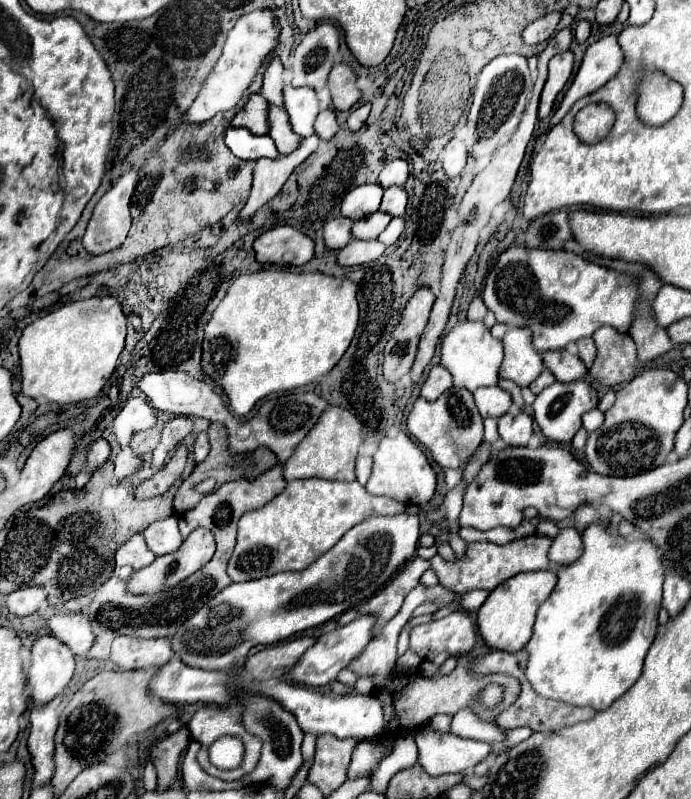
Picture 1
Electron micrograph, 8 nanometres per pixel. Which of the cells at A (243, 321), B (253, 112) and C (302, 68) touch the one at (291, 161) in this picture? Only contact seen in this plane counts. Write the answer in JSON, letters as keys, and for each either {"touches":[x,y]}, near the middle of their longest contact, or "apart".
{"A":"apart","B":"apart","C":"apart"}

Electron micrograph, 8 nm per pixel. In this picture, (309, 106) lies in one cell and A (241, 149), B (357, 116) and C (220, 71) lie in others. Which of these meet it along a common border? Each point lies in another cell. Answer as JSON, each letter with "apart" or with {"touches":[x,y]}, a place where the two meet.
{"A":"apart","B":"apart","C":"apart"}

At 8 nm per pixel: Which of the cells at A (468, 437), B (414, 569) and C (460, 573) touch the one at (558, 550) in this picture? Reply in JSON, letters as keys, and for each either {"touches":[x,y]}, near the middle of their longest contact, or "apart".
{"A":"apart","B":"apart","C":{"touches":[547,552]}}

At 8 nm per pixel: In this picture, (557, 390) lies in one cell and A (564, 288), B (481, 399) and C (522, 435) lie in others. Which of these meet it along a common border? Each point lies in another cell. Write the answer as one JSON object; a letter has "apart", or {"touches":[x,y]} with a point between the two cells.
{"A":"apart","B":"apart","C":{"touches":[533,419]}}

